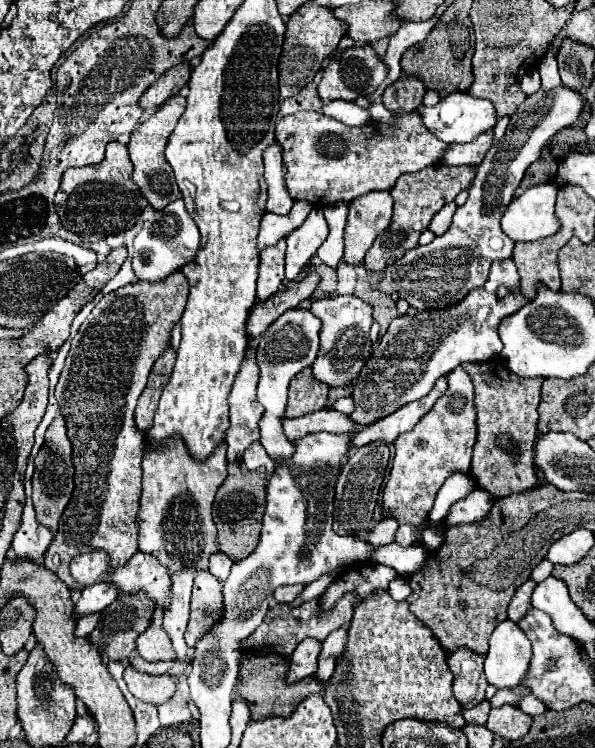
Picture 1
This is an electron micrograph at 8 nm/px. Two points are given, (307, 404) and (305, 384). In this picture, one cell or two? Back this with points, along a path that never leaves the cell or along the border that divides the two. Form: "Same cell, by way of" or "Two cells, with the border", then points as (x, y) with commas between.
Same cell, by way of (312, 395)

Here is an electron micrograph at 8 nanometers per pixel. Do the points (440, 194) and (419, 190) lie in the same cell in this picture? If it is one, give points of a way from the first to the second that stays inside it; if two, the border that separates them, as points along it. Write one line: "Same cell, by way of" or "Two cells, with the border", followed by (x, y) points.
Same cell, by way of (430, 194)

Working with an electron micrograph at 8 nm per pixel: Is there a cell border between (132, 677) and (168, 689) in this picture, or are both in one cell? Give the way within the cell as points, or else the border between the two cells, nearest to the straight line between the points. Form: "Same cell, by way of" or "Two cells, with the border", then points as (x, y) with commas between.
Same cell, by way of (150, 689)

